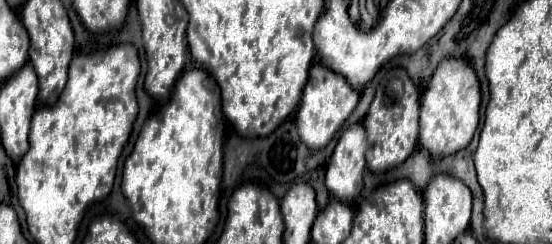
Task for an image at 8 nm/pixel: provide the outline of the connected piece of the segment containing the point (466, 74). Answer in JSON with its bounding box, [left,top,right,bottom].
[419,60,481,160]

